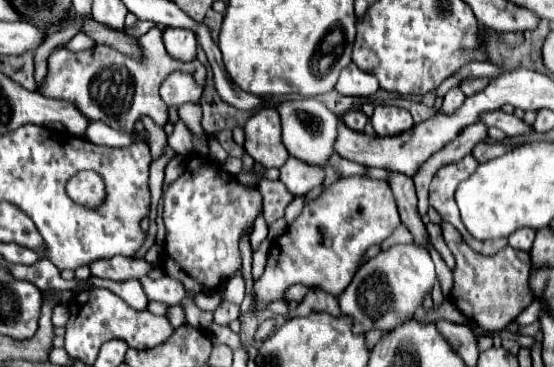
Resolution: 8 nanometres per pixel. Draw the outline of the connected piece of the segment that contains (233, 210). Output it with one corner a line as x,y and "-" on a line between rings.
189,157
185,173
165,189
163,197
163,221
167,227
163,267
169,277
179,279
189,297
195,297
203,289
215,289
225,279
229,279
241,267
239,237
247,227
253,227
253,219
261,211
261,195
257,189
241,187
229,173
221,171
215,163
201,157

